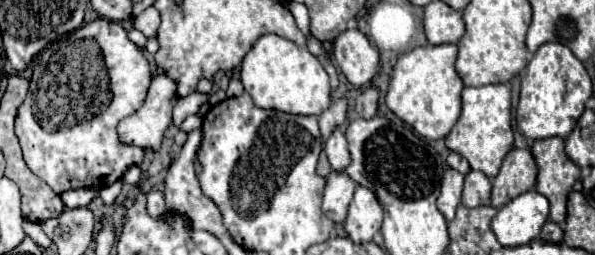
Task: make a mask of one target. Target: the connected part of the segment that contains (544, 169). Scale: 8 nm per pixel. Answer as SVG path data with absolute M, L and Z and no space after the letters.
M559 136L535 140L531 152L539 168L535 190L549 200L549 218L563 224L567 216L567 194L579 178L579 166L567 158L563 138Z

